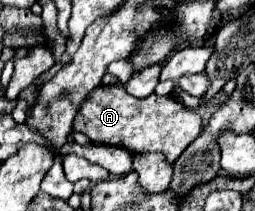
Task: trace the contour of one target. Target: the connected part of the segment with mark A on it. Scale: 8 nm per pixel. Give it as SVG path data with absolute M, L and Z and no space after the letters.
M119 85L95 87L91 91L91 97L85 97L83 105L79 105L73 127L75 131L85 133L91 143L115 147L121 145L131 153L163 151L169 163L173 163L203 129L201 117L195 111L179 105L173 97L151 95L147 99L137 99L127 95Z

